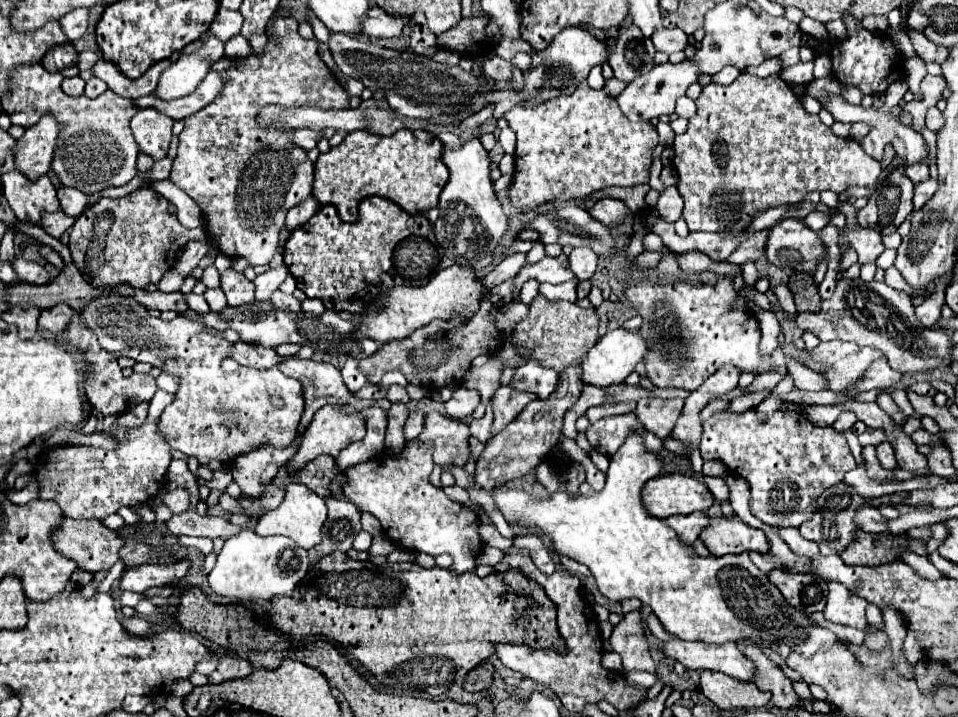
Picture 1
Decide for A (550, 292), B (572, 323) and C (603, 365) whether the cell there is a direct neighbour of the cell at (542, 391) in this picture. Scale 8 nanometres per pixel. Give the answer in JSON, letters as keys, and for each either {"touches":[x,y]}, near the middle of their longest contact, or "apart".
{"A":"apart","B":{"touches":[545,365]},"C":"apart"}

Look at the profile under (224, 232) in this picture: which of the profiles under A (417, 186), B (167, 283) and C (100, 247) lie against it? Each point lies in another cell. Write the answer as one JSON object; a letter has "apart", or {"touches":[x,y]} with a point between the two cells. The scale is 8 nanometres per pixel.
{"A":{"touches":[313,178]},"B":"apart","C":{"touches":[206,230]}}

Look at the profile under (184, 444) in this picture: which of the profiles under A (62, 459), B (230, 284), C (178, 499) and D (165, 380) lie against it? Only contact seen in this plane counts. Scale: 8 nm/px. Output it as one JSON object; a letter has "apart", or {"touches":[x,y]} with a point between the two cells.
{"A":{"touches":[163,436]},"B":"apart","C":"apart","D":{"touches":[175,375]}}

